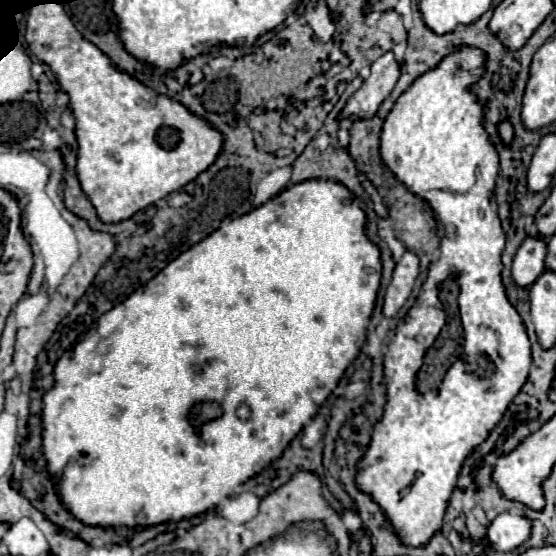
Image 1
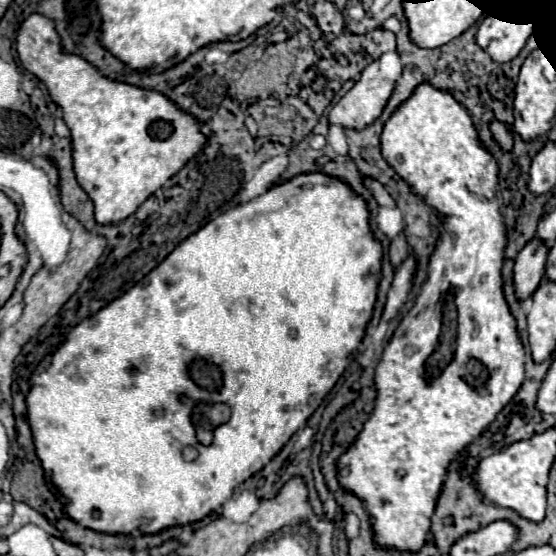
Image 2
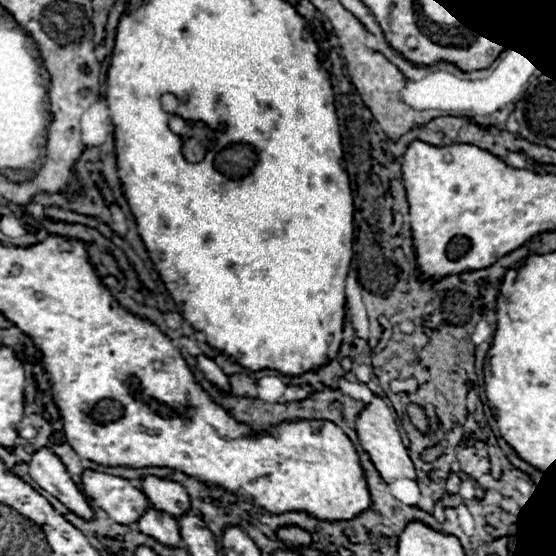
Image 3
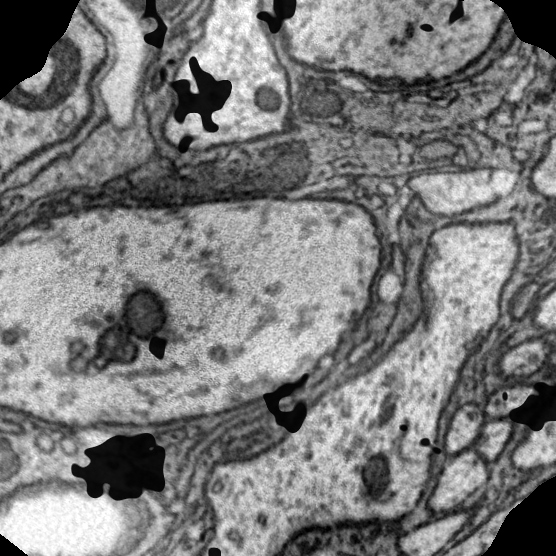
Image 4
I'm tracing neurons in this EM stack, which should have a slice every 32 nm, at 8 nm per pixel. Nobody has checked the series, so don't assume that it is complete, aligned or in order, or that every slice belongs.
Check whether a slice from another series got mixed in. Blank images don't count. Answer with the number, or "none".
none

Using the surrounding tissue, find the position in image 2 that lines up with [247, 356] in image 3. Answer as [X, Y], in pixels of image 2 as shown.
[367, 263]

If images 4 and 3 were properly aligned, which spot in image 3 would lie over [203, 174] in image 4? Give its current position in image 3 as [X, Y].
[378, 188]

